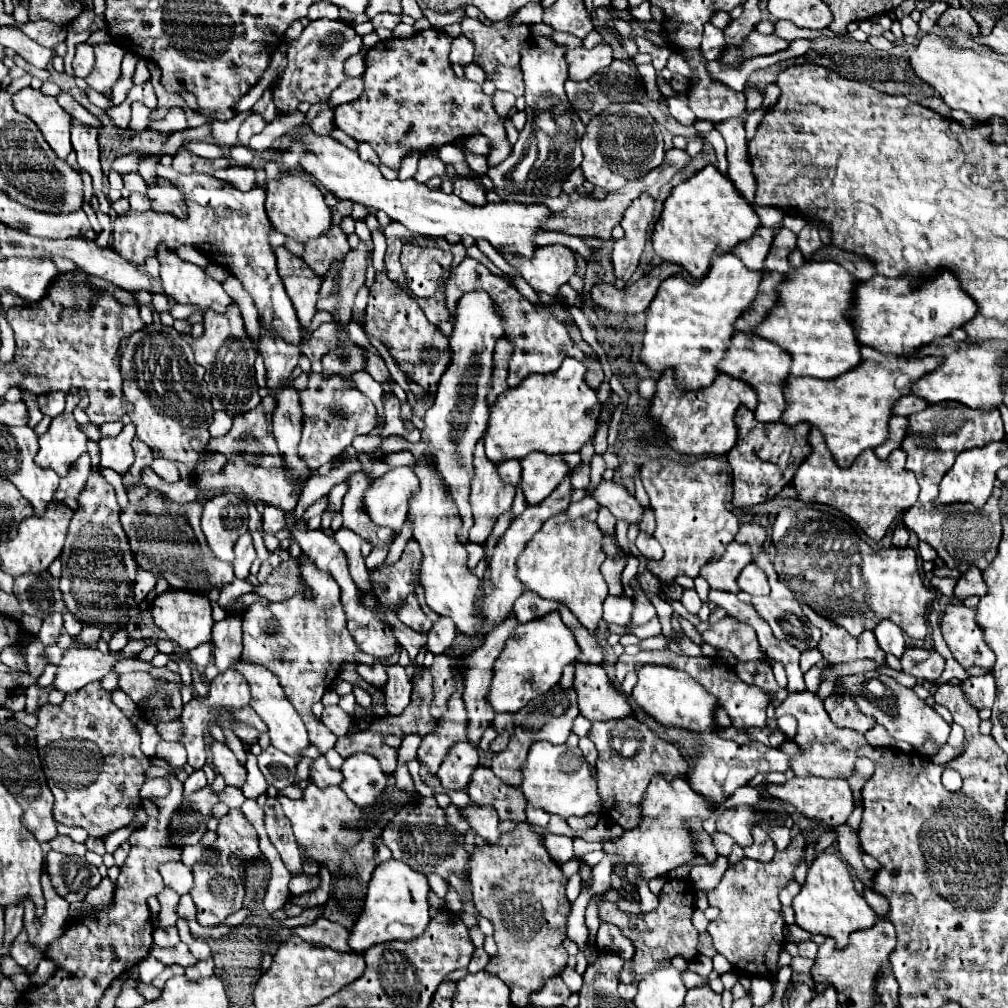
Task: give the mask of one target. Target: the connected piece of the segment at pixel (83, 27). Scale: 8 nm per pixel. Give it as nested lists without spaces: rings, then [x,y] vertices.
[[[81,11],[67,27],[69,35],[67,35],[67,55],[65,55],[65,73],[68,76],[74,77],[74,71],[72,68],[72,61],[75,56],[75,47],[79,43],[83,43],[89,39],[89,25],[91,23],[97,23],[101,29],[105,29],[105,19],[103,17],[95,17],[93,11]]]

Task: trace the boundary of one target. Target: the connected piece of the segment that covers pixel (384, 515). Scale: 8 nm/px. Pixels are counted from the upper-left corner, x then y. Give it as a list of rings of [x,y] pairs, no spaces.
[[[397,467],[375,479],[363,493],[363,509],[379,527],[389,527],[401,533],[407,499],[419,489],[419,481],[411,467]]]

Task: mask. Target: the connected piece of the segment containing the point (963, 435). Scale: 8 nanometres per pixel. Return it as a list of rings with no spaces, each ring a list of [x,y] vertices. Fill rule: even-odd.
[[[937,403],[929,405],[927,409],[909,415],[909,431],[903,437],[901,449],[907,453],[907,463],[905,469],[915,473],[921,493],[919,501],[929,503],[937,497],[939,483],[943,475],[953,467],[955,457],[965,451],[965,449],[975,449],[983,447],[993,441],[1001,441],[1005,437],[1003,431],[1003,421],[1001,413],[997,409],[993,411],[981,411],[981,409],[971,409],[963,407],[961,403]],[[917,435],[921,435],[921,445],[917,447]]]

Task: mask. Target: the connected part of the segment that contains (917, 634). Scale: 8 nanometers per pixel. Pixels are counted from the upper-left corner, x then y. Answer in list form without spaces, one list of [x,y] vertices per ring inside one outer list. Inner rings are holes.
[[[861,545],[861,577],[865,581],[865,589],[867,589],[867,597],[861,599],[865,603],[861,603],[861,611],[845,611],[843,615],[839,615],[835,621],[845,627],[853,637],[859,637],[865,629],[875,629],[879,621],[889,619],[895,625],[899,625],[909,637],[923,641],[927,637],[927,609],[933,605],[935,601],[935,589],[927,587],[923,579],[923,575],[917,564],[917,553],[909,546],[904,548],[896,548],[891,546],[883,548],[881,551],[873,551],[869,545]],[[865,569],[869,569],[871,573],[881,573],[881,575],[865,575]]]

